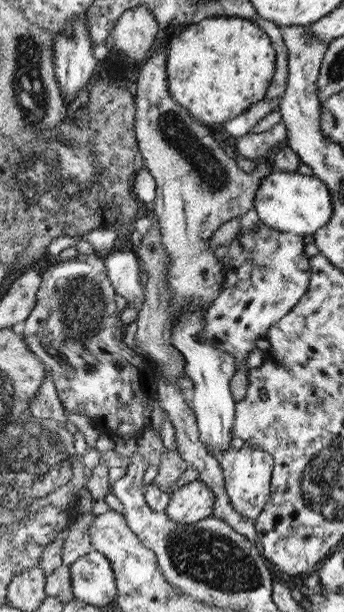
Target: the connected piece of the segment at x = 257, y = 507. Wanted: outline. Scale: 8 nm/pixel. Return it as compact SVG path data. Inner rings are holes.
M244 445L241 449L230 447L222 453L218 453L215 459L218 460L219 466L223 469L224 487L231 506L240 512L240 515L254 521L270 499L270 482L273 474L274 458L268 451L252 445Z

